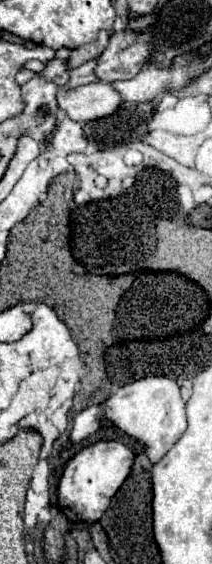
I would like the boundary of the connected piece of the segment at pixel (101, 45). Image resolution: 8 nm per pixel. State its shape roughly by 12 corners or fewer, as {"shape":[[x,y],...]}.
{"shape":[[109,31],[71,51],[69,67],[99,57],[109,43]]}

